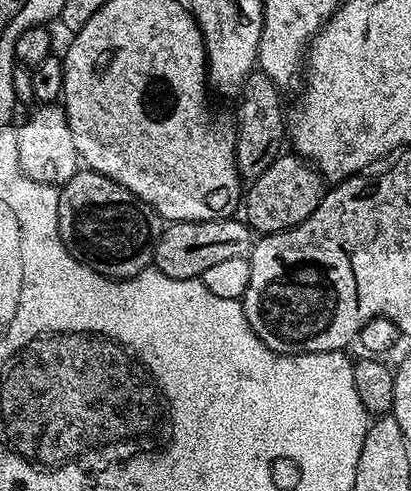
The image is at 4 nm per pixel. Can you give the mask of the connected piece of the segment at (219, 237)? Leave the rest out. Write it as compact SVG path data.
M234 216L222 217L216 221L172 221L164 228L163 234L159 236L159 242L155 248L154 268L160 269L165 275L173 279L196 279L202 278L209 267L228 259L247 257L253 248L253 230L246 220L235 221Z

